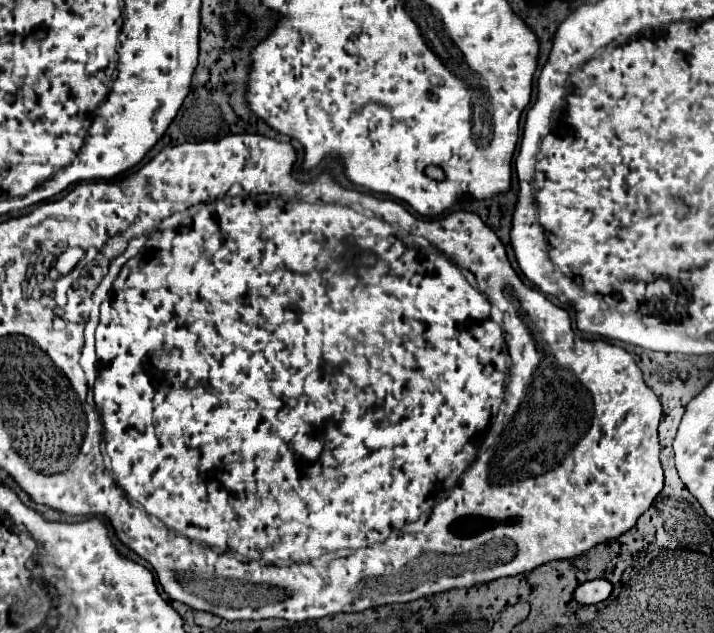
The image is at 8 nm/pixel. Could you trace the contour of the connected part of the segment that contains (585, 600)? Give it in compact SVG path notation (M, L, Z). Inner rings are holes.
M590 580L580 584L574 590L574 598L580 604L592 604L592 602L600 602L604 598L608 598L608 592L612 590L612 584L608 580Z

